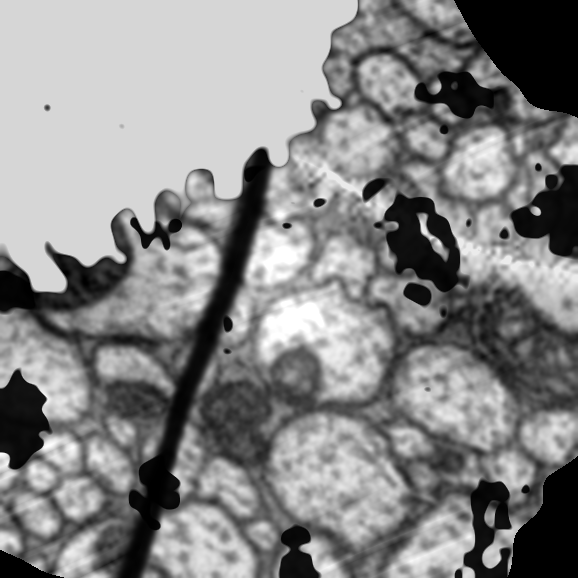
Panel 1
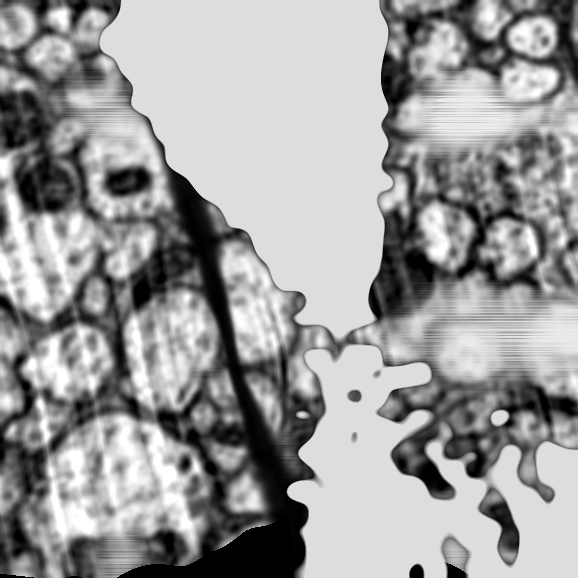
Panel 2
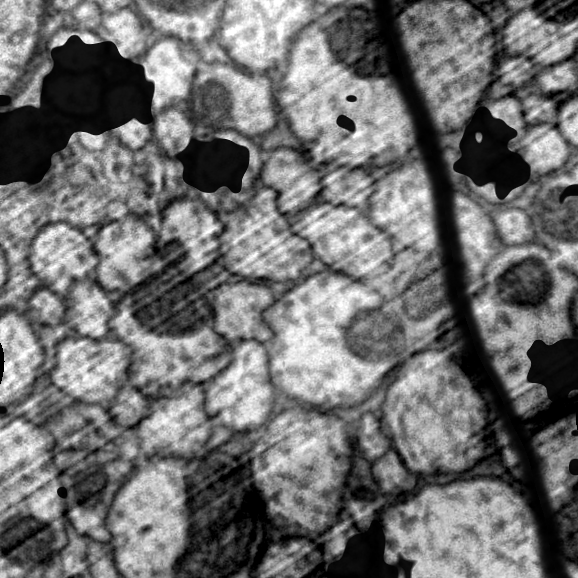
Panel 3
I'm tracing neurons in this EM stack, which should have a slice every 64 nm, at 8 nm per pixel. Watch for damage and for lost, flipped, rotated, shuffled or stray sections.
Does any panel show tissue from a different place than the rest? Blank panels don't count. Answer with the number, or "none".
none

